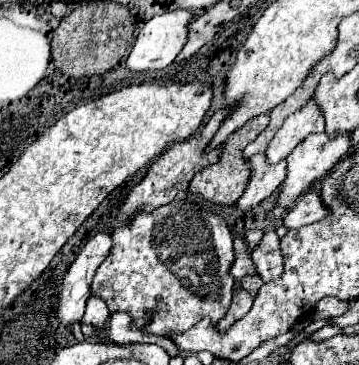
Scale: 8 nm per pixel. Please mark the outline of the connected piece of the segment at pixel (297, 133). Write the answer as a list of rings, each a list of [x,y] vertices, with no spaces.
[[[315,97],[309,99],[309,105],[305,105],[301,111],[293,113],[283,127],[275,133],[271,143],[267,145],[267,159],[271,163],[279,163],[283,157],[287,157],[307,135],[319,133],[325,129],[325,121],[321,115],[321,109],[315,101]]]

